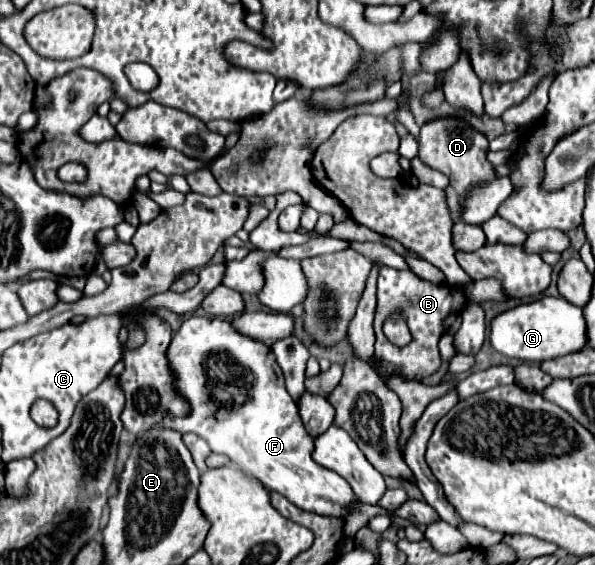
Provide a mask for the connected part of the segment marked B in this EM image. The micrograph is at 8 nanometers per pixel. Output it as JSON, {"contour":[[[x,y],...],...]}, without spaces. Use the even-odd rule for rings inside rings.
{"contour":[[[381,266],[379,278],[377,278],[377,310],[375,310],[375,356],[377,356],[377,372],[381,378],[389,376],[403,376],[407,380],[421,382],[427,376],[435,374],[441,366],[441,358],[437,354],[437,342],[441,334],[445,332],[443,322],[447,316],[455,314],[455,288],[449,284],[433,284],[429,280],[417,278],[411,270],[395,270]],[[397,308],[403,308],[409,318],[409,330],[411,330],[411,342],[407,346],[393,346],[389,344],[387,350],[387,338],[383,334],[383,320]]]}

